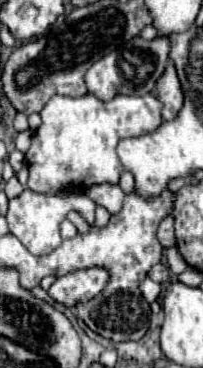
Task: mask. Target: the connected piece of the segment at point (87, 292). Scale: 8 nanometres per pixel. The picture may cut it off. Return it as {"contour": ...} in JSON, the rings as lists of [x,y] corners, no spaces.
{"contour":[[[84,268],[56,278],[48,294],[56,302],[72,308],[78,302],[88,302],[98,296],[106,288],[108,280],[110,272],[106,268]]]}

